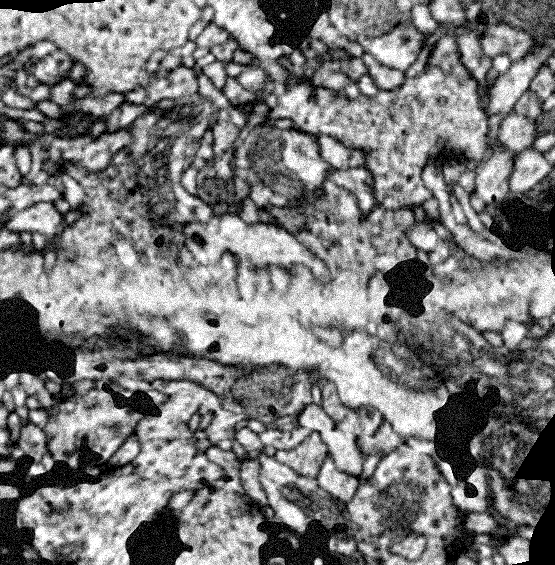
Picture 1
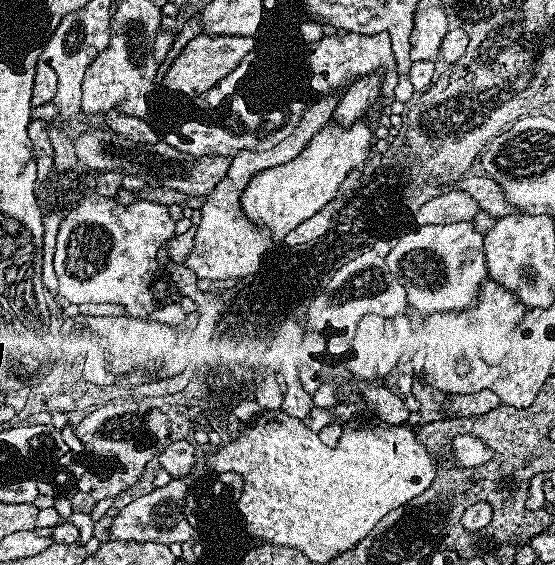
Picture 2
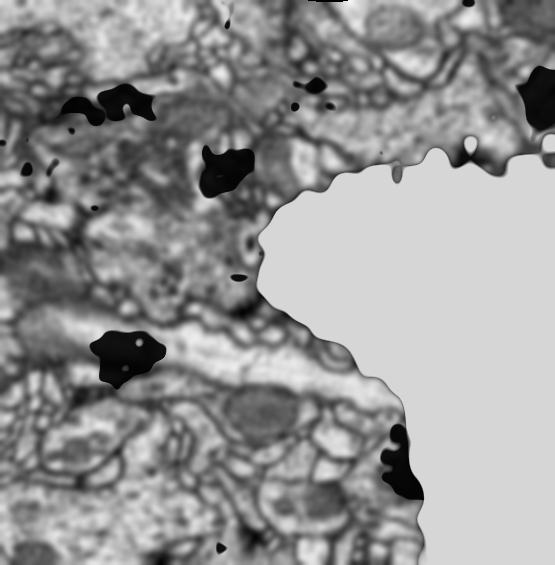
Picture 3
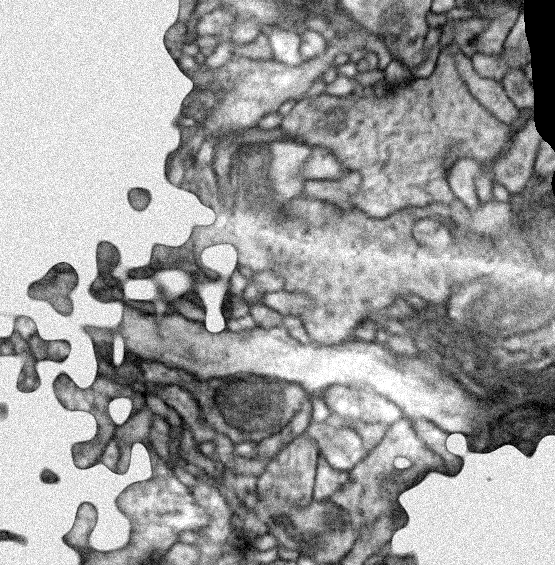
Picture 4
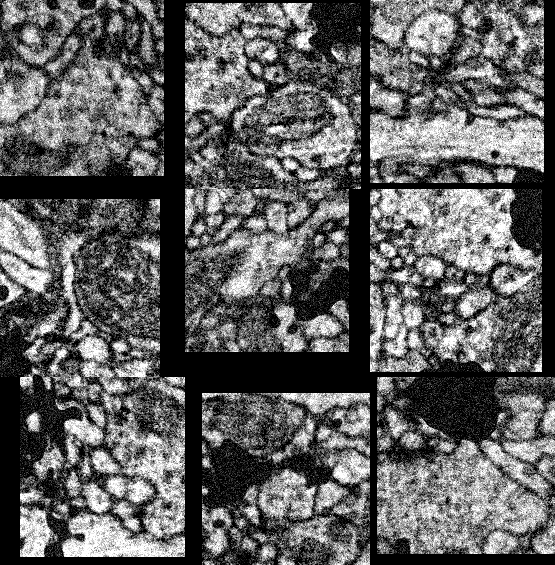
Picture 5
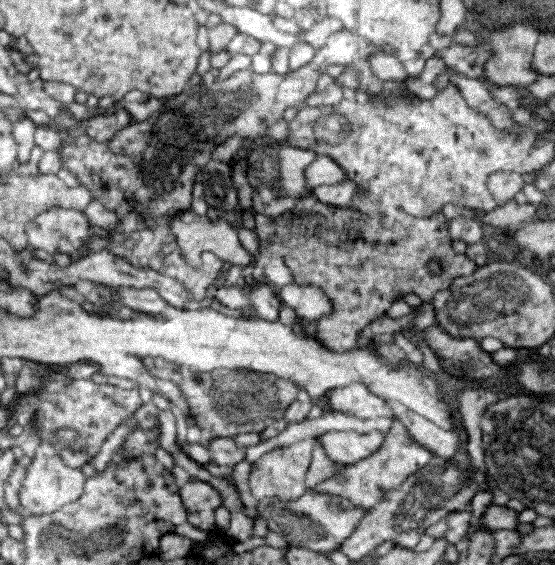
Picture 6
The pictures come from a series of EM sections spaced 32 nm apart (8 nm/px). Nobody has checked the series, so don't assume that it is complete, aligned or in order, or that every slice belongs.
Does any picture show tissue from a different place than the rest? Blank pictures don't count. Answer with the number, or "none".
2

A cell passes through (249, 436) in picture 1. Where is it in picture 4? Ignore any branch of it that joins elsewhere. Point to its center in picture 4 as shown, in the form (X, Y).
(253, 467)

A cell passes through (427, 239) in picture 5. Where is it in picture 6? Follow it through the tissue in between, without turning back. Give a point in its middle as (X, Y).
(94, 25)

